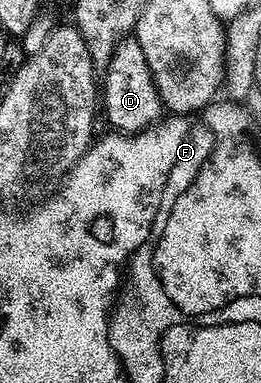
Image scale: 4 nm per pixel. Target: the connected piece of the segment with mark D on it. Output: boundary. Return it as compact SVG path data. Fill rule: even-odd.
M131 36L119 42L110 63L104 67L104 74L106 80L103 79L100 88L100 106L104 114L106 110L111 131L133 136L163 120L164 107L152 80L148 60L144 60L144 48L140 48L137 37Z

